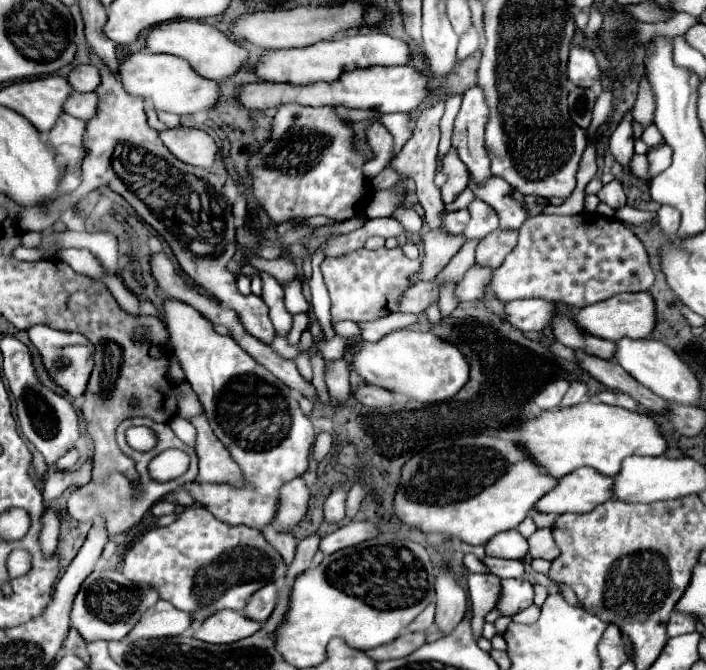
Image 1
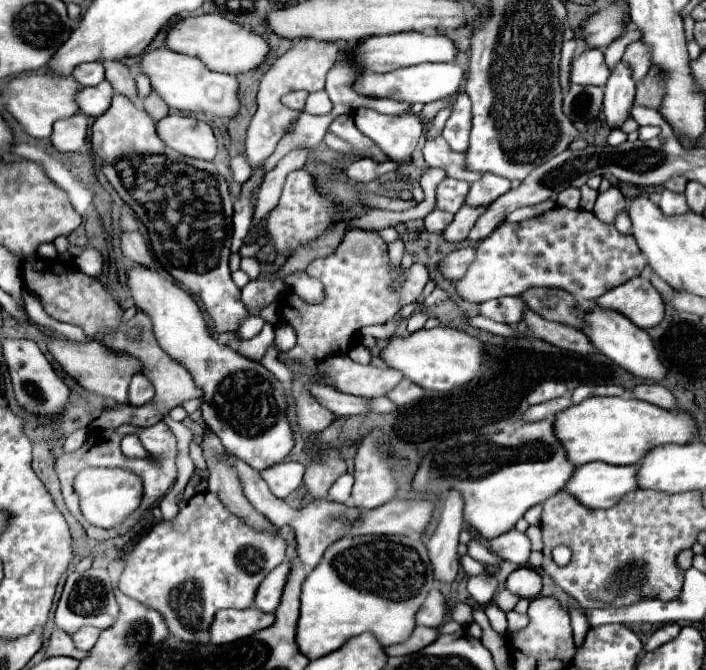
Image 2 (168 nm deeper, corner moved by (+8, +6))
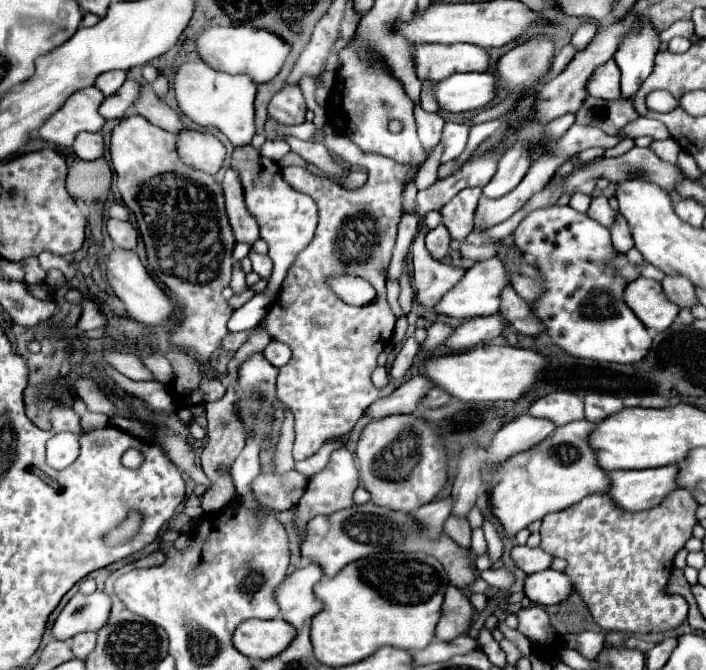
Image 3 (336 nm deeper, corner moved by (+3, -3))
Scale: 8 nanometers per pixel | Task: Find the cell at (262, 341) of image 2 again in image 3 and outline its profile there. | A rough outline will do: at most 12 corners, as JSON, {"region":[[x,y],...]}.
{"region":[[263,353],[239,365],[239,387],[273,401],[277,367]]}

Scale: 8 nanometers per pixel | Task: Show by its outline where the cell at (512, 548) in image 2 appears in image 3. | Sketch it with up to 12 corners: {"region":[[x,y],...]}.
{"region":[[527,545],[511,549],[511,561],[525,573],[543,571],[551,555]]}

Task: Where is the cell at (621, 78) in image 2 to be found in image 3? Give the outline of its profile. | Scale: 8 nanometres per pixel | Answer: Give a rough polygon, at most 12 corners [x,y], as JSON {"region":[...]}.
{"region":[[649,25],[625,37],[613,57],[621,99],[649,77],[659,37]]}

